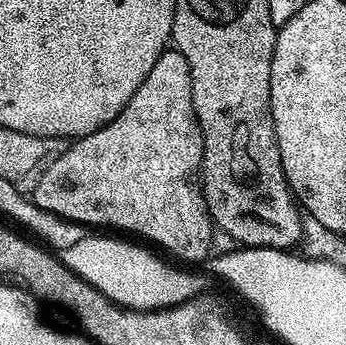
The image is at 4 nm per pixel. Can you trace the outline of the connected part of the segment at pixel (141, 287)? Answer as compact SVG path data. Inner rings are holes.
M87 234L77 244L61 251L60 259L115 304L135 311L157 311L182 304L207 291L208 280L202 273L174 268L150 251L116 238Z

